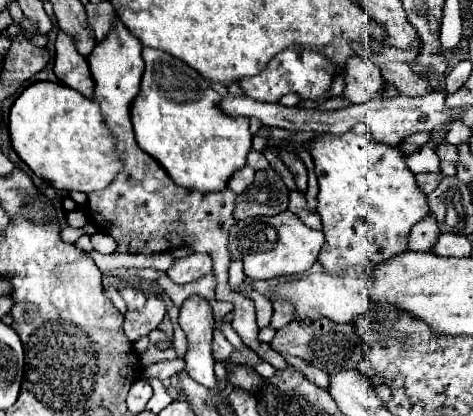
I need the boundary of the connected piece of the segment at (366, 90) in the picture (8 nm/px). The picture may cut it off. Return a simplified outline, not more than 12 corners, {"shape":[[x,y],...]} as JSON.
{"shape":[[354,56],[346,66],[342,96],[364,104],[384,84],[380,70]]}

